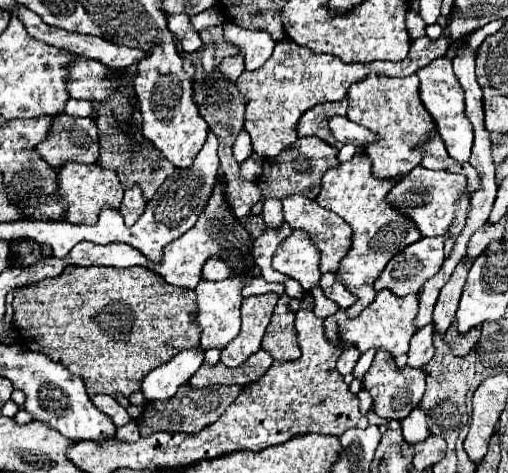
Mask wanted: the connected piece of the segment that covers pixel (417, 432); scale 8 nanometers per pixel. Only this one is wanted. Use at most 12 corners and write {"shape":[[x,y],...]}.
{"shape":[[415,408],[401,430],[409,444],[429,436],[423,408]]}

